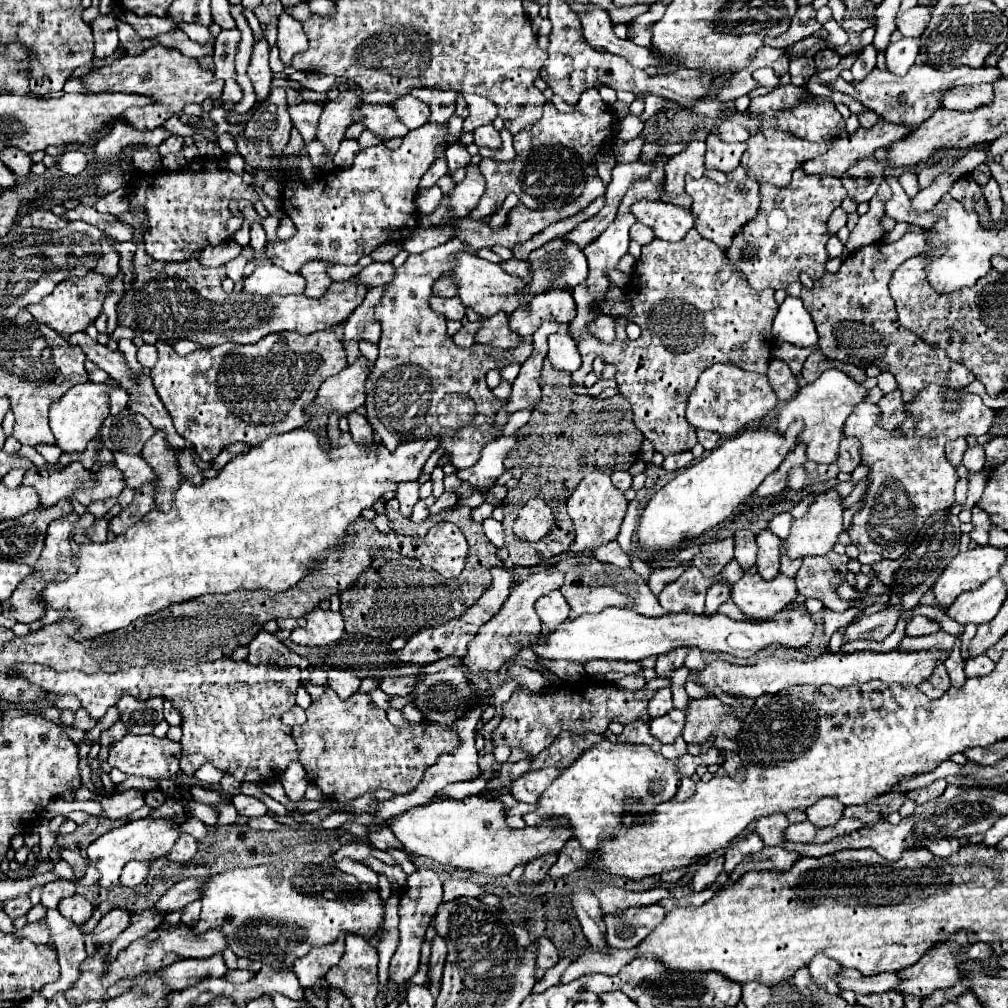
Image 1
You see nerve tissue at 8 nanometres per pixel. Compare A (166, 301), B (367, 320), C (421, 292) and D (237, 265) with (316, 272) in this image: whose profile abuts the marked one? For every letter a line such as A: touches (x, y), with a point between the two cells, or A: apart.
A: touches (317, 297)
B: apart
C: apart
D: apart

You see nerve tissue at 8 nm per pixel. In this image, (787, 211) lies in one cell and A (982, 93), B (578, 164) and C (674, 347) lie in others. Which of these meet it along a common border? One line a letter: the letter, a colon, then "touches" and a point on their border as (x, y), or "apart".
A: apart
B: apart
C: touches (745, 275)

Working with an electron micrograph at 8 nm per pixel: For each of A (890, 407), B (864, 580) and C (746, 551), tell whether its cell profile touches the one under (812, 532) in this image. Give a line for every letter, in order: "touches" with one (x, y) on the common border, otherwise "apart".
A: apart
B: apart
C: apart

